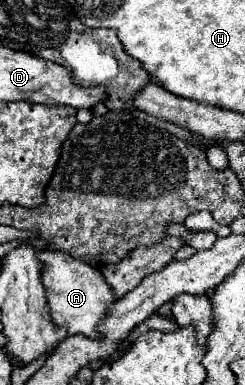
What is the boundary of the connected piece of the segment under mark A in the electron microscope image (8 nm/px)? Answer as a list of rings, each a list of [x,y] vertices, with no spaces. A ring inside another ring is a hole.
[[[40,250],[38,260],[42,262],[42,284],[46,290],[46,302],[50,308],[52,322],[56,326],[64,326],[70,334],[84,334],[88,338],[98,336],[96,324],[104,316],[104,310],[112,306],[112,288],[106,284],[102,272],[86,262],[80,262],[66,252]]]

